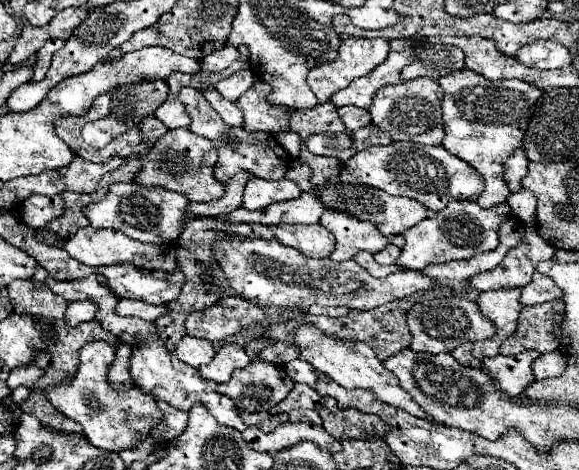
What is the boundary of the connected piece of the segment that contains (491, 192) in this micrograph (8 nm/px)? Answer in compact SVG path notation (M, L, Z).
M468 69L450 73L442 77L438 83L444 89L444 97L440 103L444 111L442 121L444 121L446 137L442 145L454 157L464 159L482 175L486 187L482 195L476 199L480 207L490 209L500 203L506 203L510 191L502 177L502 165L508 159L508 155L512 155L514 149L522 147L524 131L532 117L534 105L542 95L542 89L532 87L530 83L518 79L488 81Z

